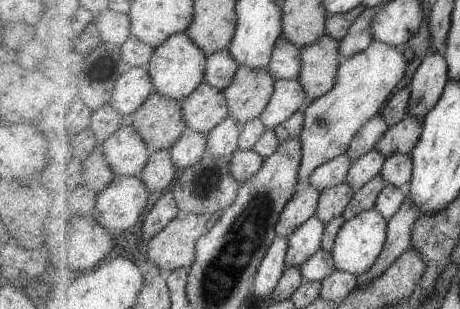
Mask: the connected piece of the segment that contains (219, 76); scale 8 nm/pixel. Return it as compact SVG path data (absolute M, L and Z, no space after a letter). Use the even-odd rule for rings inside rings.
M229 48L208 57L206 81L219 89L226 90L242 65L232 56Z

